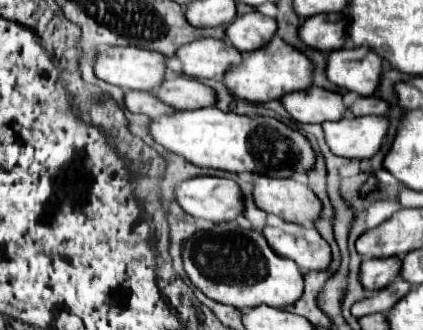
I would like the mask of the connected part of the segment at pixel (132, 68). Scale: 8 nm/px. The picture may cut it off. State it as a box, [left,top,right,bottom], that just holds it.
[95,47,163,91]

